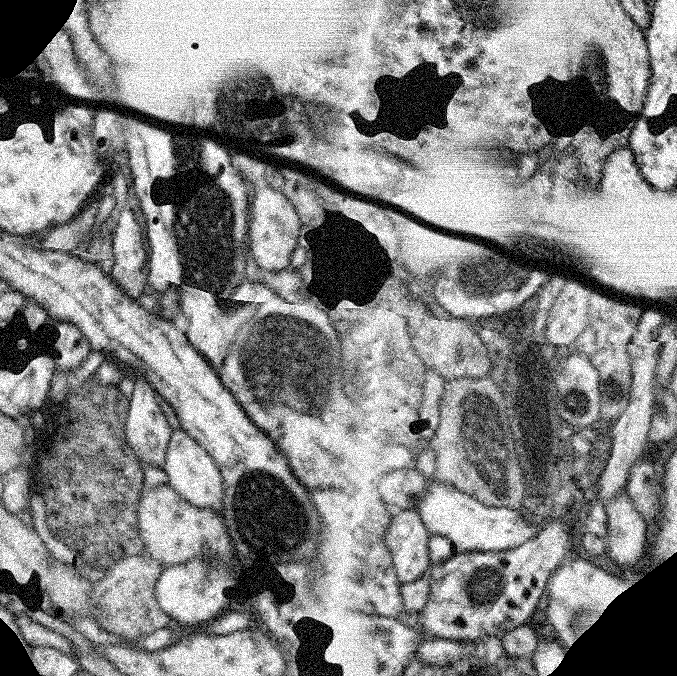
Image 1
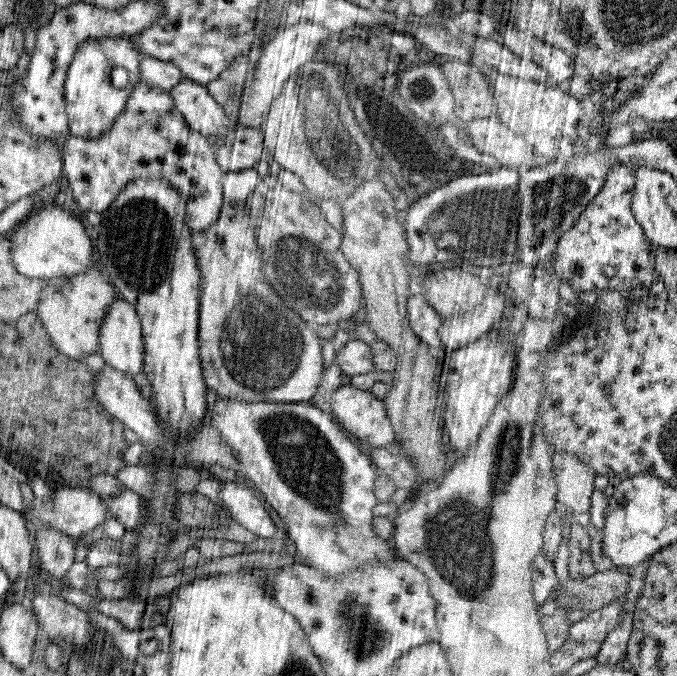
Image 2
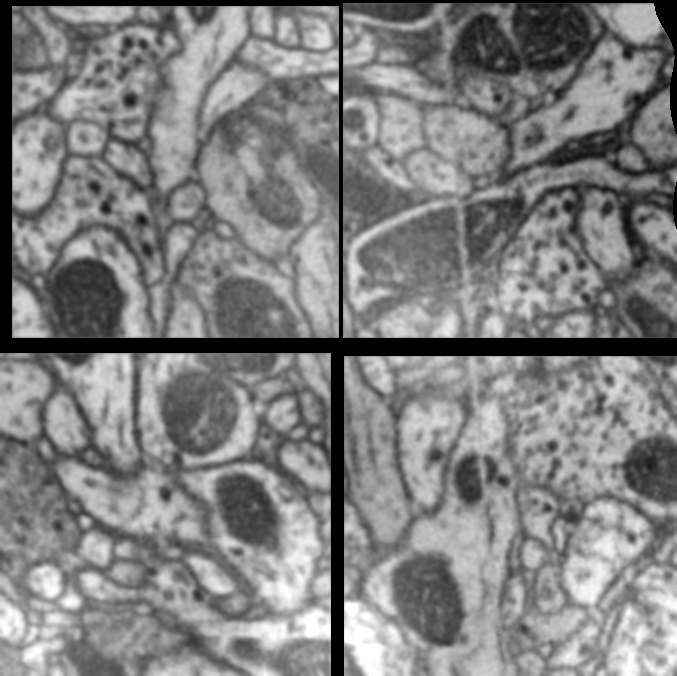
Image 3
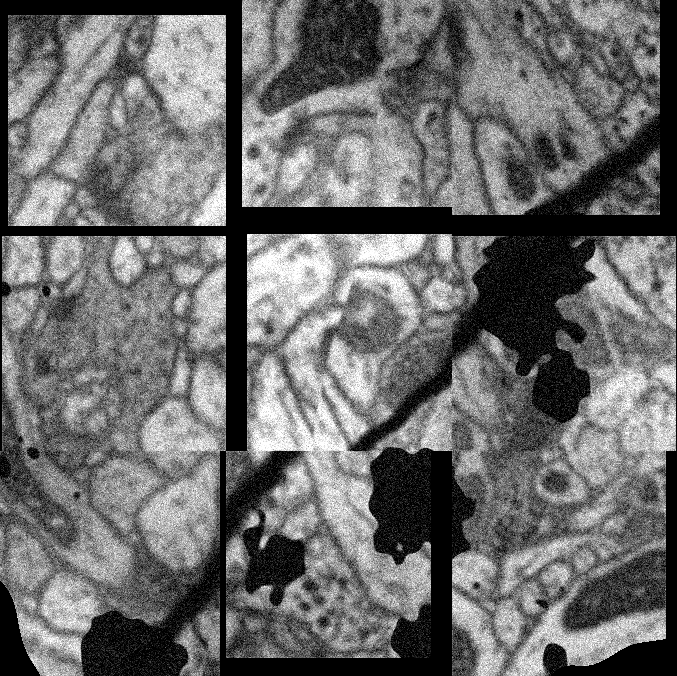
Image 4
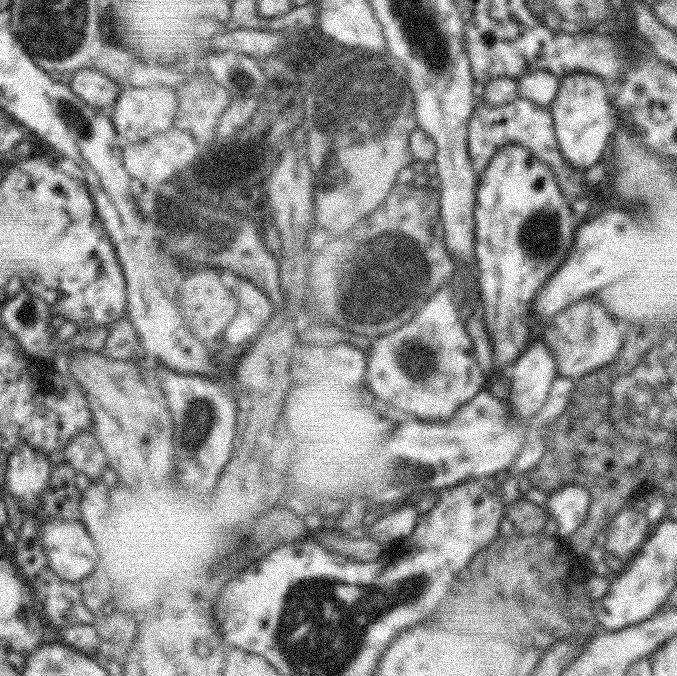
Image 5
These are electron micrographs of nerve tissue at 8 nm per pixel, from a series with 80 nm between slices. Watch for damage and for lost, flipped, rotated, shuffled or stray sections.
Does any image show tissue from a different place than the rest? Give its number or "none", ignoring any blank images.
none

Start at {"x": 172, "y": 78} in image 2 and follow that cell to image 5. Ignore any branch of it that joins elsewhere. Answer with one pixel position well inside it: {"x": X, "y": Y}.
{"x": 542, "y": 87}

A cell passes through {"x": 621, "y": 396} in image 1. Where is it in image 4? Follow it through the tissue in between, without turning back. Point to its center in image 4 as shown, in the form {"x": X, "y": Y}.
{"x": 590, "y": 455}

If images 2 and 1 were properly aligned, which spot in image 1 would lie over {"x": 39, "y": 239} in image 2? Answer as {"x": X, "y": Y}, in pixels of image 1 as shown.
{"x": 198, "y": 595}

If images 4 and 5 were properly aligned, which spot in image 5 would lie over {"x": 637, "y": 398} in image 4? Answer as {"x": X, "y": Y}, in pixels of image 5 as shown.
{"x": 146, "y": 146}

